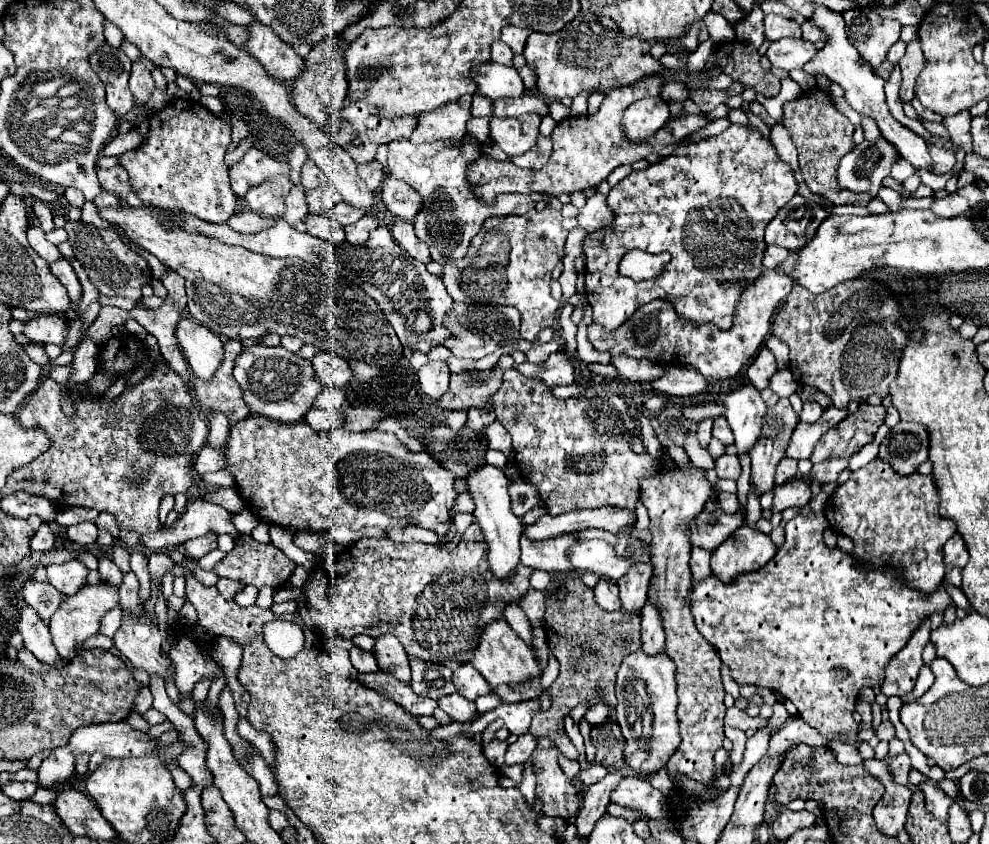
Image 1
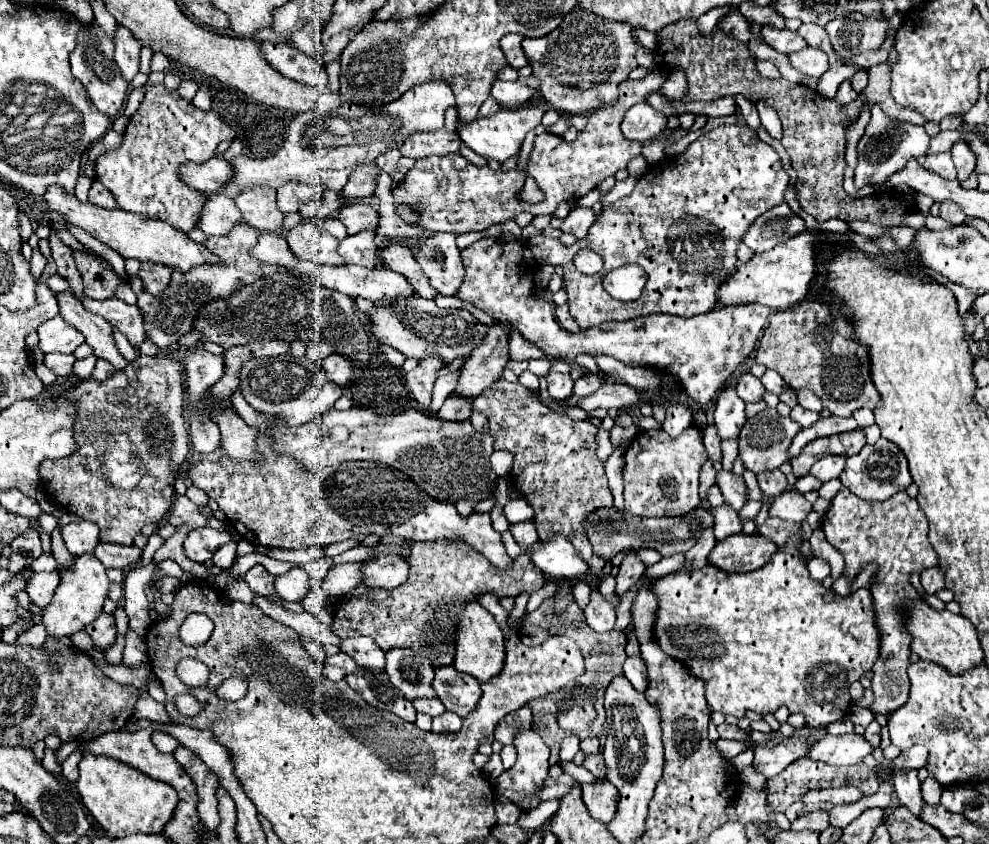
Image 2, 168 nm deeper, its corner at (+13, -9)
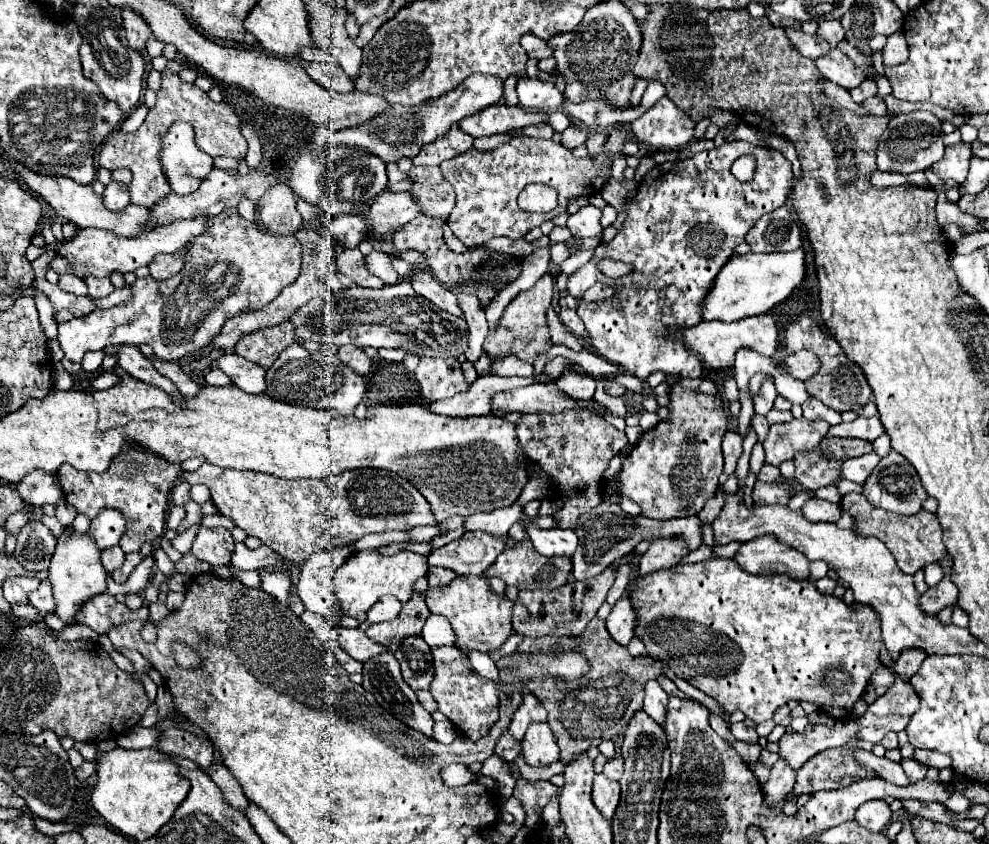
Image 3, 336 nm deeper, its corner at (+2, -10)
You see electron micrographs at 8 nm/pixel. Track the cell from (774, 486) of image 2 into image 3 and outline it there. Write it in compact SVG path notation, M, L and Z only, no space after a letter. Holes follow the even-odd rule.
M765 463L765 465L761 467L757 479L761 479L763 483L775 483L775 481L781 481L781 473L779 473L779 469L777 469L775 465Z

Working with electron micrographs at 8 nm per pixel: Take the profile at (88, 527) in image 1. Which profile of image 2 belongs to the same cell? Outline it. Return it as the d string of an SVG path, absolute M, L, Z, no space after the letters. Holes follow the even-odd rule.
M86 520L60 526L60 532L62 532L66 548L74 556L82 556L82 554L94 552L96 544L100 542L98 526L94 526L94 522L86 522Z

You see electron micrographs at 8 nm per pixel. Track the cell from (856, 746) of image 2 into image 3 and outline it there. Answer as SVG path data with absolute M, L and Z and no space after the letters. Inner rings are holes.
M855 749L855 753L857 753L857 761L863 767L869 767L869 769L877 771L877 777L881 777L881 779L885 779L885 781L889 781L893 785L901 785L901 787L911 785L909 777L905 775L905 771L901 769L899 763L893 763L893 761L889 761L885 757L877 757L877 755L873 755L869 751L863 751L863 749Z

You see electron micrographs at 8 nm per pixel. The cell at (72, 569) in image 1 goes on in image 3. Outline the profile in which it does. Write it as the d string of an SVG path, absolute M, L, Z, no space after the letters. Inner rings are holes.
M49 579L41 581L41 585L29 593L29 605L33 605L41 615L55 611L55 599L53 599L53 591L49 587Z

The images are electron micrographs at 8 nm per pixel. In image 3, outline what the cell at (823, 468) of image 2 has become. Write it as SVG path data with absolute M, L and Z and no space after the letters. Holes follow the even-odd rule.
M875 451L861 455L861 457L847 459L843 463L843 479L849 479L849 481L863 485L867 481L867 477L871 475L871 471L877 467L879 461L881 461L881 457Z

